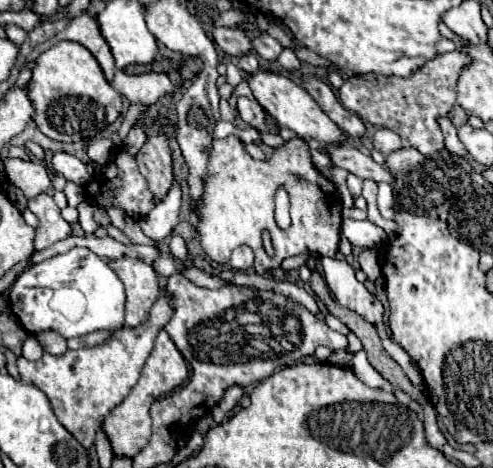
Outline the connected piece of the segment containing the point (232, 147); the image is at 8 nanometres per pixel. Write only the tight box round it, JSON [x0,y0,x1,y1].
[195,136,341,274]

